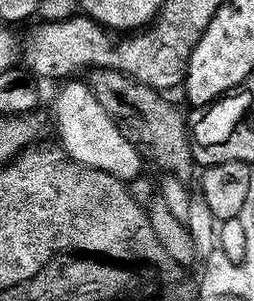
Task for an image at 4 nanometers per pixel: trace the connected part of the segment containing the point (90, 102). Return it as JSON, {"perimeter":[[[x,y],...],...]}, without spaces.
{"perimeter":[[[68,81],[56,95],[56,131],[60,134],[59,146],[73,163],[81,163],[94,169],[102,169],[114,177],[125,181],[141,174],[142,156],[128,136],[120,130],[120,124],[98,105],[94,93],[87,82]]]}

